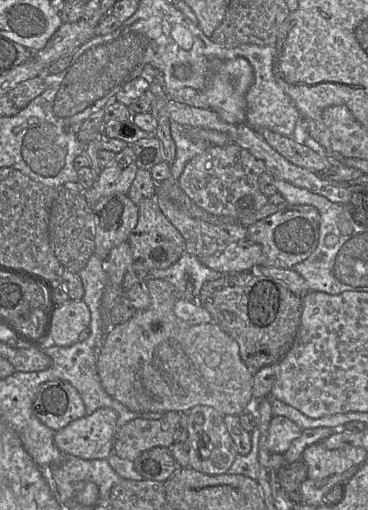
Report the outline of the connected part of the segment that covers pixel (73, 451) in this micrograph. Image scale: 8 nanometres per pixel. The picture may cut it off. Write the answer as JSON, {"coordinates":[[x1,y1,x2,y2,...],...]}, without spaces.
{"coordinates":[[99,408,56,431,54,444,63,454,81,459,107,459,113,453,116,421,113,409]]}

